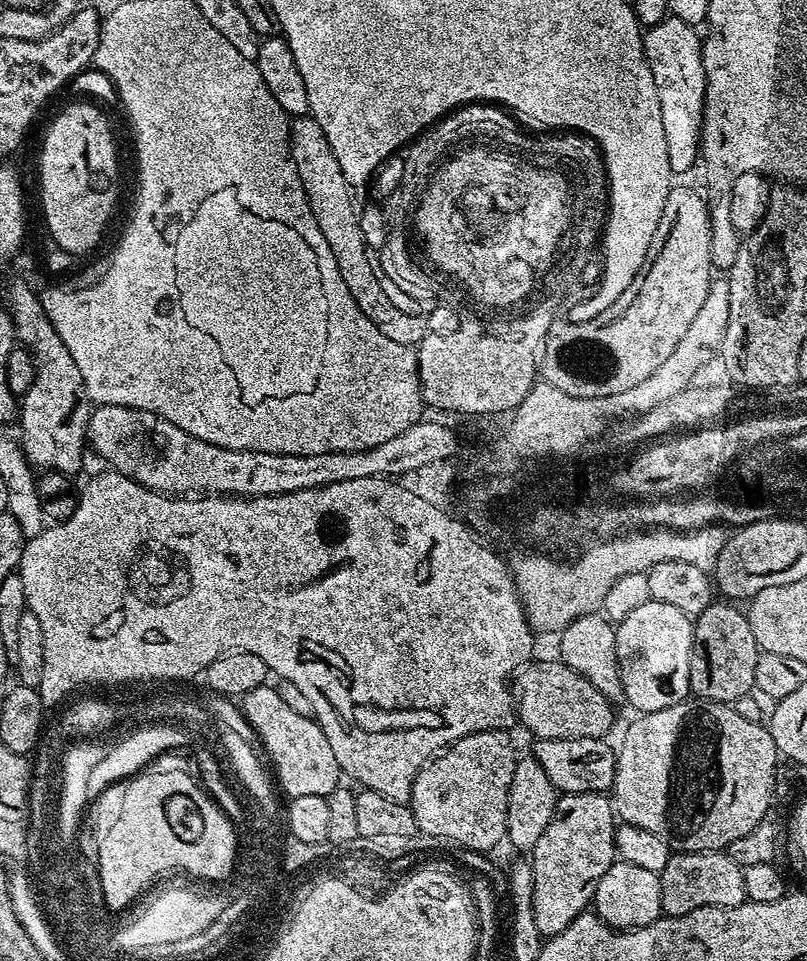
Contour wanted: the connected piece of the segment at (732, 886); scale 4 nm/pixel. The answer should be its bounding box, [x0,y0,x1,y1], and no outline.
[659,851,748,917]

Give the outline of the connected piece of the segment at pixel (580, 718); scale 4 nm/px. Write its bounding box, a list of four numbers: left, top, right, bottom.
[514,658,614,740]

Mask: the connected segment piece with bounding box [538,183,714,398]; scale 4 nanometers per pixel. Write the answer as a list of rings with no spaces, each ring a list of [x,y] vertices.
[[[677,183],[668,192],[650,250],[646,250],[646,258],[630,286],[626,286],[626,290],[622,290],[622,294],[618,294],[618,298],[614,298],[613,304],[606,306],[602,314],[575,325],[577,333],[567,345],[572,350],[556,356],[542,356],[538,368],[543,383],[574,398],[606,398],[622,394],[622,390],[630,390],[630,386],[645,384],[646,378],[650,378],[650,374],[654,374],[654,370],[658,370],[658,366],[674,354],[678,342],[682,342],[686,330],[690,330],[694,318],[698,318],[698,310],[702,310],[702,304],[706,302],[714,279],[710,242],[711,222],[705,197],[699,191],[688,192],[686,185]]]

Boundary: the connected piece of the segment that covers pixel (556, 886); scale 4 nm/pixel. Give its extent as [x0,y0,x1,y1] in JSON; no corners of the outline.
[530,792,618,937]

